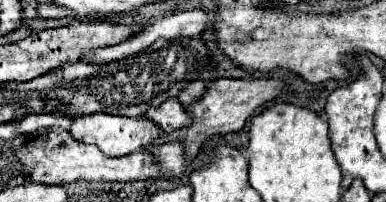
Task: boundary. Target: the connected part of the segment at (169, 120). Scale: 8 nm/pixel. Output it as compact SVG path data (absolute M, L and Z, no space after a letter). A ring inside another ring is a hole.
M168 98L158 108L148 108L144 112L144 118L152 120L166 134L172 134L174 130L184 128L184 126L188 126L192 122L188 112L184 110L184 106L176 98Z

